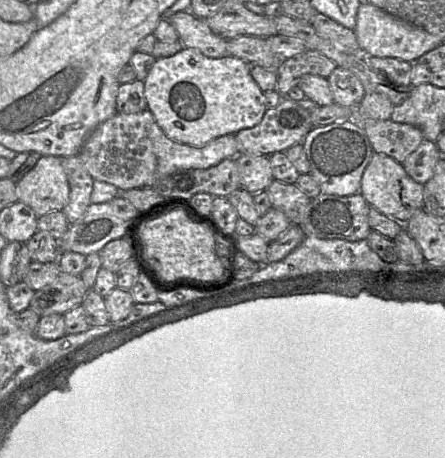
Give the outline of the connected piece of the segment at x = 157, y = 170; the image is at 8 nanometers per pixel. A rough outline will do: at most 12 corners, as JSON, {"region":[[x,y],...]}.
{"region":[[149,109],[117,112],[80,153],[121,191],[239,154],[235,134],[192,146]]}

